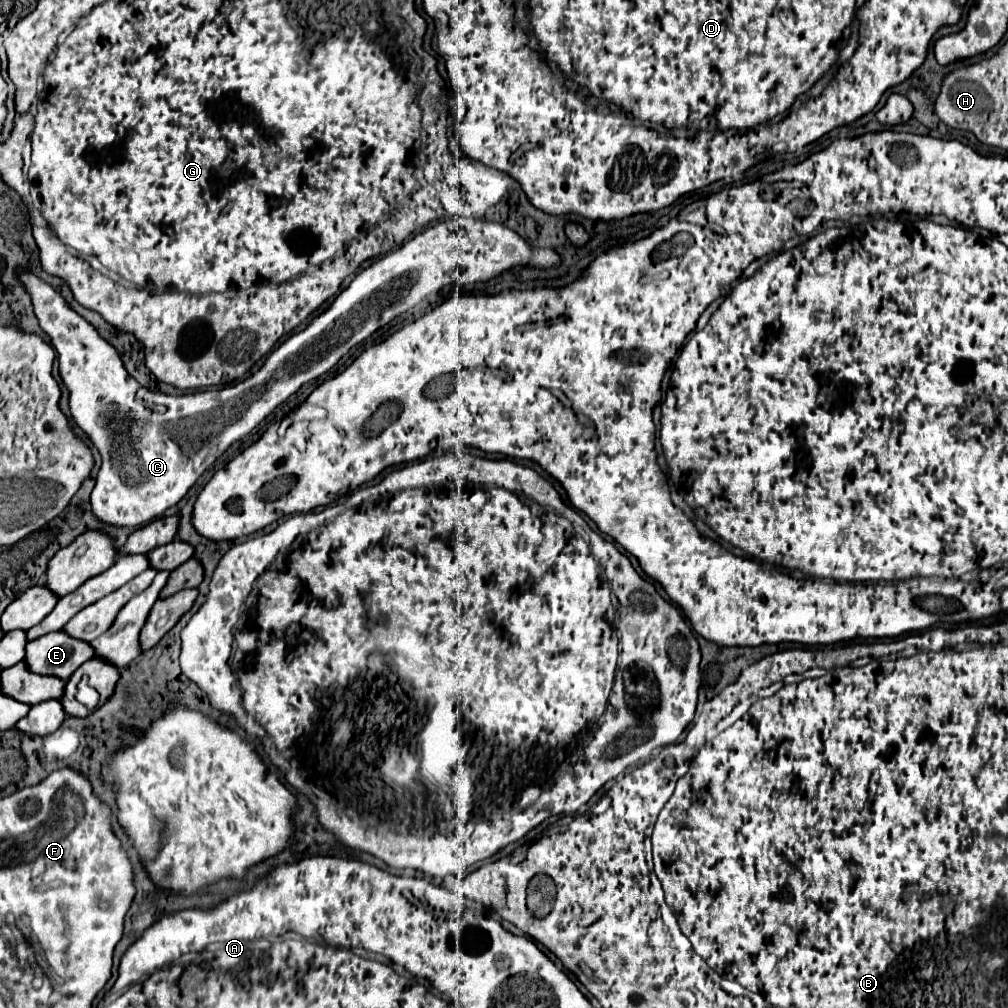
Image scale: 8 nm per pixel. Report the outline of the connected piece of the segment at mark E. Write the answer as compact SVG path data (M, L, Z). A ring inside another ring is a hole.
M60 630L28 642L24 662L30 672L40 676L62 676L62 680L66 680L76 668L90 660L92 654L88 642L70 638Z

